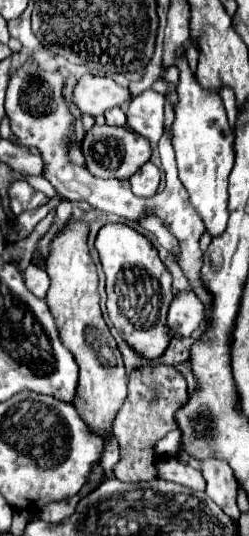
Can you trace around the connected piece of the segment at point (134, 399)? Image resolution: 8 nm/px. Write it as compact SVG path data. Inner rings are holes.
M167 365L143 367L129 377L129 393L119 413L115 415L115 423L113 423L113 433L119 445L123 447L123 459L115 467L117 479L139 483L139 481L149 481L157 477L157 469L155 469L157 455L153 451L153 445L171 429L177 429L173 415L179 407L185 405L187 397L189 397L187 381L173 367L167 367Z

